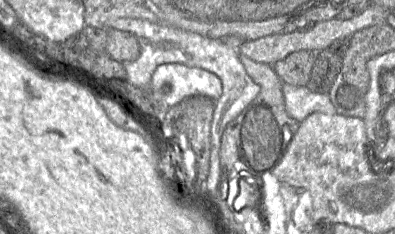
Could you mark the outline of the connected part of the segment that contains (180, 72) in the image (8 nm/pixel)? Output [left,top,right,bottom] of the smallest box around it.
[150,63,222,107]

